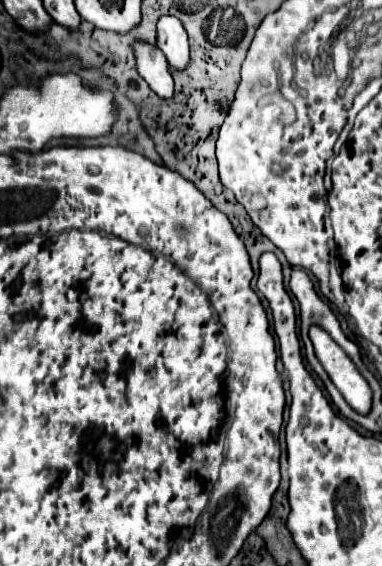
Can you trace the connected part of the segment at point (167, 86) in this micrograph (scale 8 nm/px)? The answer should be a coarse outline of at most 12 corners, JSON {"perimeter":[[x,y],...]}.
{"perimeter":[[134,44],[140,76],[158,98],[174,96],[160,48]]}

